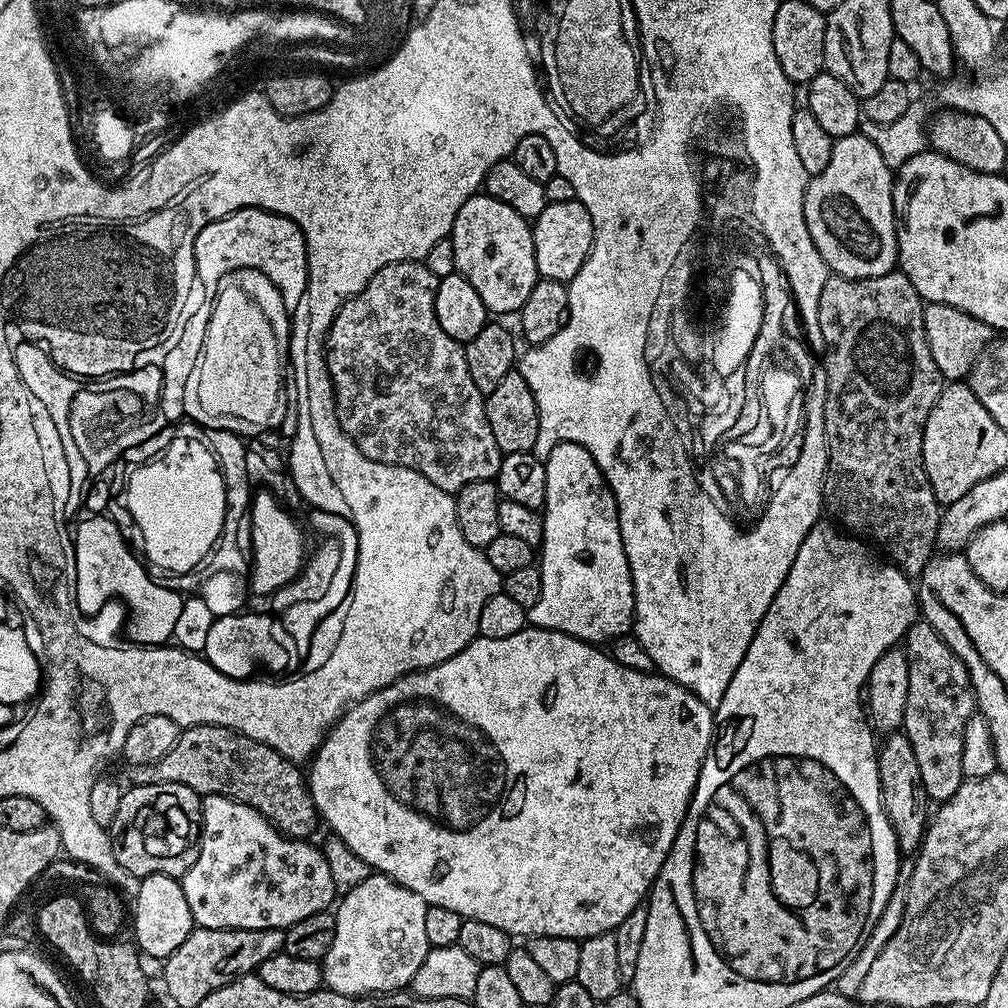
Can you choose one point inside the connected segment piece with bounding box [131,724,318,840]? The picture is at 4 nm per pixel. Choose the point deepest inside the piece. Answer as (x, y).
(214, 761)

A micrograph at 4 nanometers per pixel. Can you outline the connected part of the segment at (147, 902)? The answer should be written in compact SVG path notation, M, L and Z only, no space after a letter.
M150 874L140 881L140 889L134 899L136 913L131 913L130 928L136 931L134 944L140 952L150 954L159 960L167 960L193 930L190 906L186 902L184 885L175 876L166 874Z

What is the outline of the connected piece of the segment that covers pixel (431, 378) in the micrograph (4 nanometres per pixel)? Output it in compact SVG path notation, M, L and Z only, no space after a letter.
M403 260L394 262L390 266L382 266L382 270L378 270L378 274L374 274L374 278L370 278L370 282L366 282L366 286L358 295L352 296L344 302L338 310L334 322L328 325L322 364L323 367L328 367L328 376L332 379L332 400L334 402L332 404L338 414L338 422L344 433L354 442L354 446L358 446L358 450L362 454L366 454L366 458L383 464L406 466L410 470L430 478L430 482L434 482L434 486L438 486L446 494L455 494L462 490L462 486L466 486L470 482L495 480L500 469L502 453L498 442L494 442L494 430L490 430L490 422L486 418L485 393L480 392L478 386L474 386L474 378L470 378L470 366L466 366L461 341L450 338L450 334L446 334L446 330L442 330L442 326L438 326L438 314L434 310L437 283L438 277L424 265L423 260Z

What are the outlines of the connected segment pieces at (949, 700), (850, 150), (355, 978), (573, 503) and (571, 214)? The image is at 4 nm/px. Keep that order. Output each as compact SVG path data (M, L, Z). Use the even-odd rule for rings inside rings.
M922 618L908 627L902 647L908 655L910 666L910 690L906 694L906 714L902 730L910 738L910 746L914 746L914 755L917 756L918 766L922 769L922 786L926 786L929 801L943 802L956 793L958 786L965 779L962 774L962 730L968 719L977 711L976 695L972 693L970 674L964 663L952 653L950 646L946 646L934 626L930 626Z
M863 134L839 137L832 145L830 163L822 174L811 177L807 188L802 192L802 203L806 214L806 226L810 230L810 238L814 238L814 246L818 246L818 254L826 262L829 273L845 276L851 280L881 276L893 271L898 264L896 250L896 211L892 205L893 169L882 162L882 154L878 146L870 142Z
M369 874L366 882L358 882L354 890L343 893L334 908L334 942L322 961L323 987L343 996L383 996L407 989L414 974L418 974L418 966L426 962L429 949L425 929L428 905L421 896L414 894L414 890L379 874Z
M560 444L547 458L548 493L544 499L544 542L538 552L542 594L538 594L538 602L527 609L526 616L527 623L533 628L549 628L551 632L570 634L588 644L604 646L633 631L636 595L620 533L620 517L616 515L616 499L591 463L585 462L580 468L580 460L588 459L587 450L579 444Z
M578 199L548 203L532 224L532 237L537 273L546 280L567 282L574 278L574 274L578 274L578 270L582 270L586 258L592 252L594 222L586 206Z

